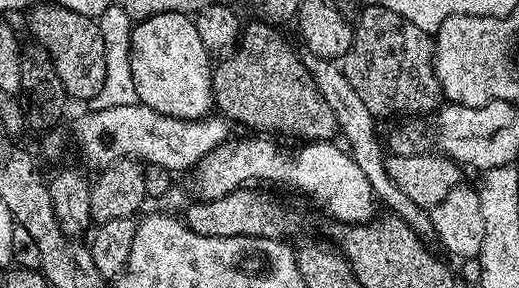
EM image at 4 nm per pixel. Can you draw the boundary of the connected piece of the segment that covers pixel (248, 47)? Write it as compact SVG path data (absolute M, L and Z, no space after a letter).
M259 19L246 25L241 31L241 37L235 49L220 63L213 68L213 101L216 109L230 123L242 122L245 126L250 126L250 131L283 132L291 136L297 136L300 141L332 141L338 135L337 121L335 114L328 107L319 92L310 70L306 68L304 61L298 54L284 41L284 36L272 26L272 23Z

